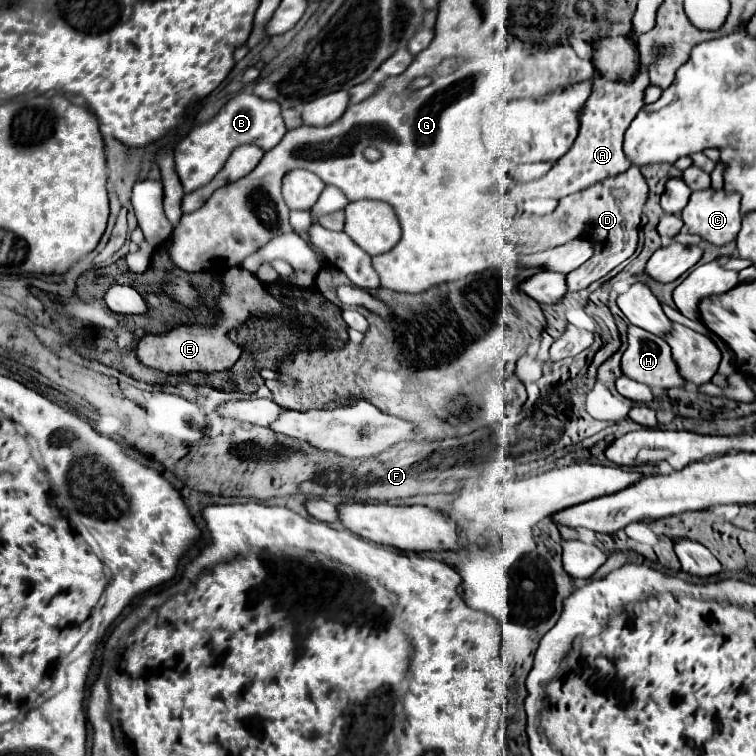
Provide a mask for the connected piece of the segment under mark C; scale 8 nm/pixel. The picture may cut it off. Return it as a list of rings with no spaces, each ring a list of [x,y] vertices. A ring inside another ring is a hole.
[[[725,190],[693,192],[681,212],[681,220],[689,234],[697,234],[715,246],[725,246],[741,230],[739,200],[737,194],[725,194]]]

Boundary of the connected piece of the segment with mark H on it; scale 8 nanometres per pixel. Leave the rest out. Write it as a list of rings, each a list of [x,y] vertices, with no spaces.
[[[629,326],[627,330],[627,350],[621,358],[623,376],[647,384],[651,388],[675,388],[683,386],[677,374],[677,364],[671,358],[671,348],[663,338]]]

